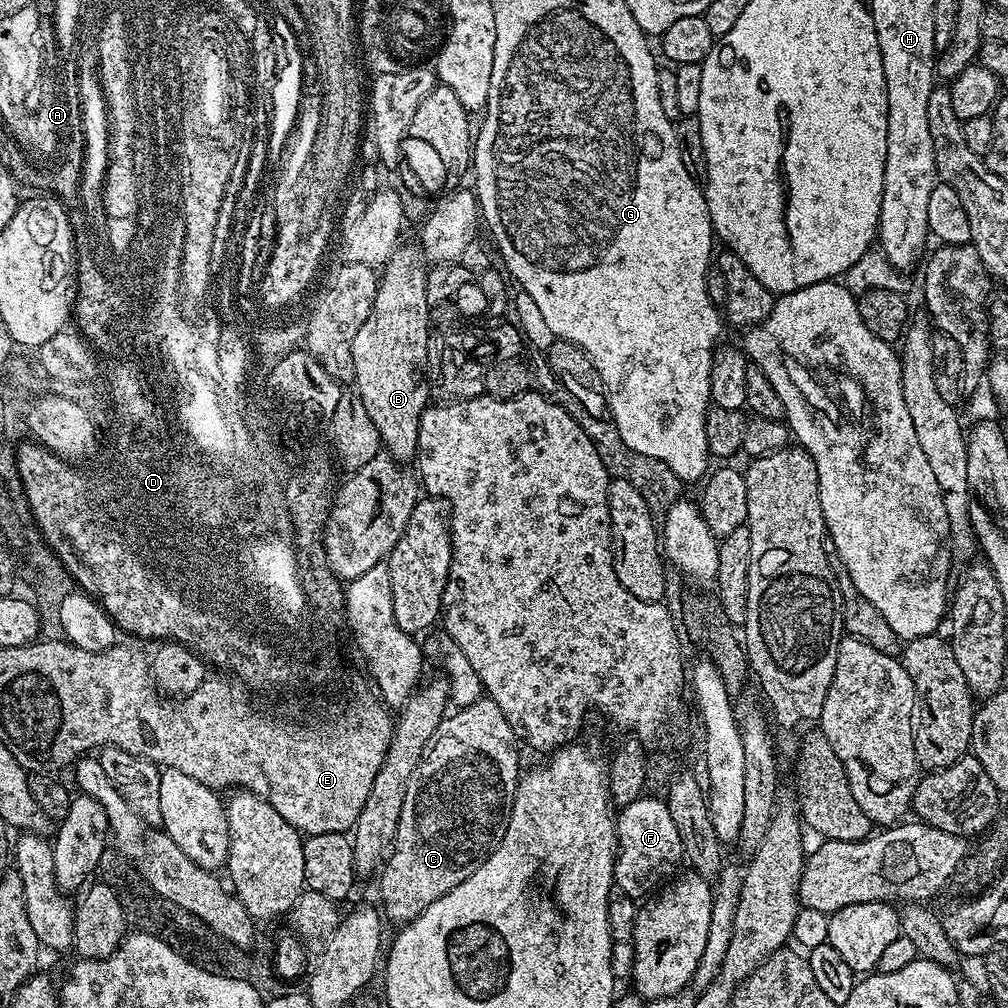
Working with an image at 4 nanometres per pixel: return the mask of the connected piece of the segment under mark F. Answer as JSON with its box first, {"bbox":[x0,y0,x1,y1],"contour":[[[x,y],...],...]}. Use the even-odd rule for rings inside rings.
{"bbox":[614,794,685,898],"contour":[[[649,794],[619,809],[616,846],[614,884],[623,895],[633,898],[644,898],[655,893],[661,885],[671,881],[681,871],[680,864],[682,868],[685,863],[682,838],[678,835],[678,826],[674,826],[674,818],[670,818],[667,803],[663,799],[655,800]]]}

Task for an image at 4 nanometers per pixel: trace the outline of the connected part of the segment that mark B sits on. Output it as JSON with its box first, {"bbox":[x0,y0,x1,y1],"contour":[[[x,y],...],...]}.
{"bbox":[354,247,430,462],"contour":[[[398,247],[383,265],[378,279],[380,289],[370,318],[362,322],[362,330],[354,337],[354,388],[370,413],[370,422],[378,428],[380,443],[388,455],[408,462],[417,455],[420,416],[430,404],[426,379],[430,305],[426,298],[426,261],[421,249]]]}

